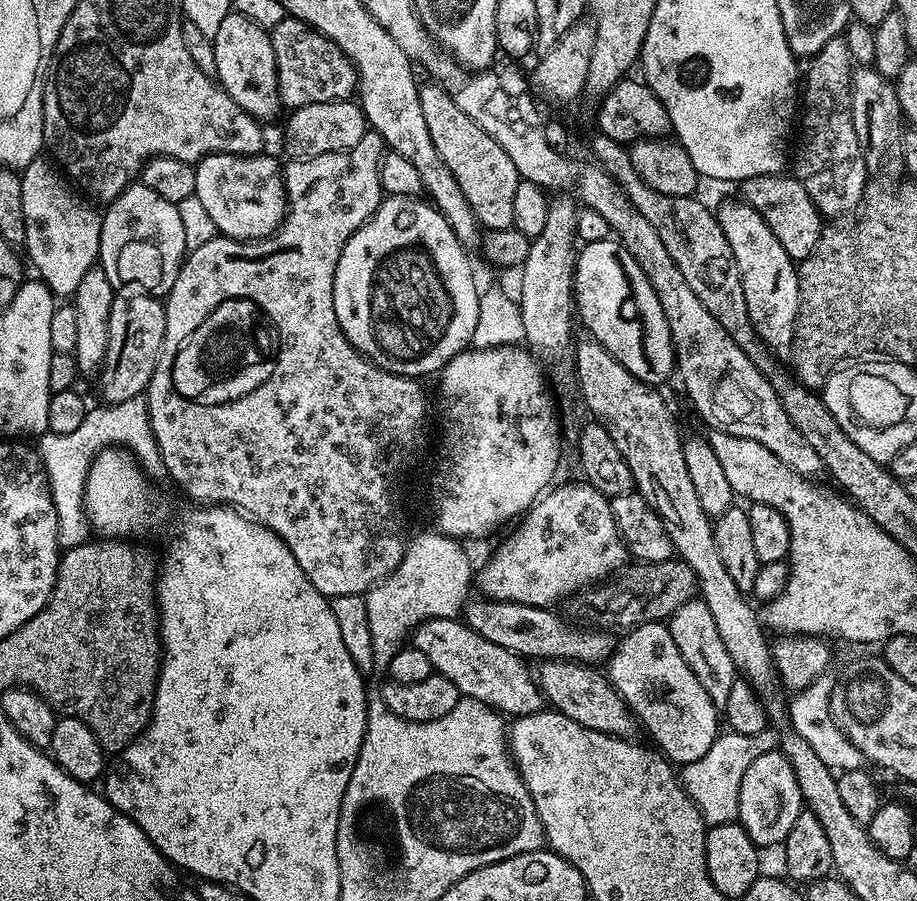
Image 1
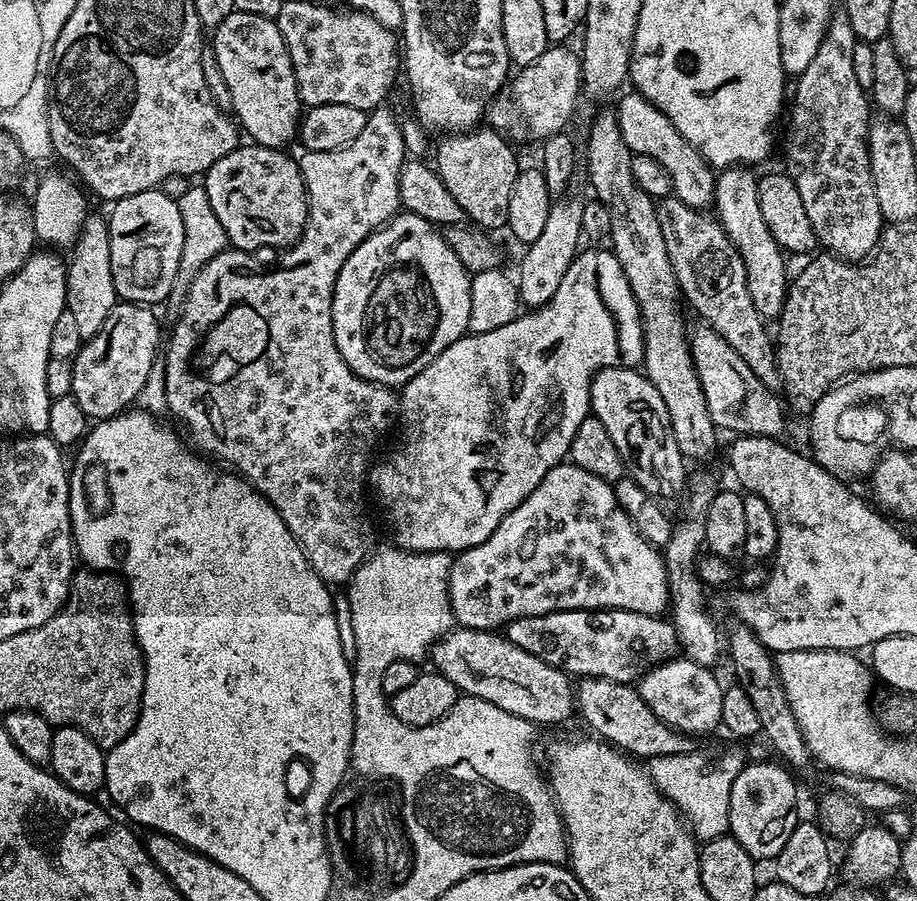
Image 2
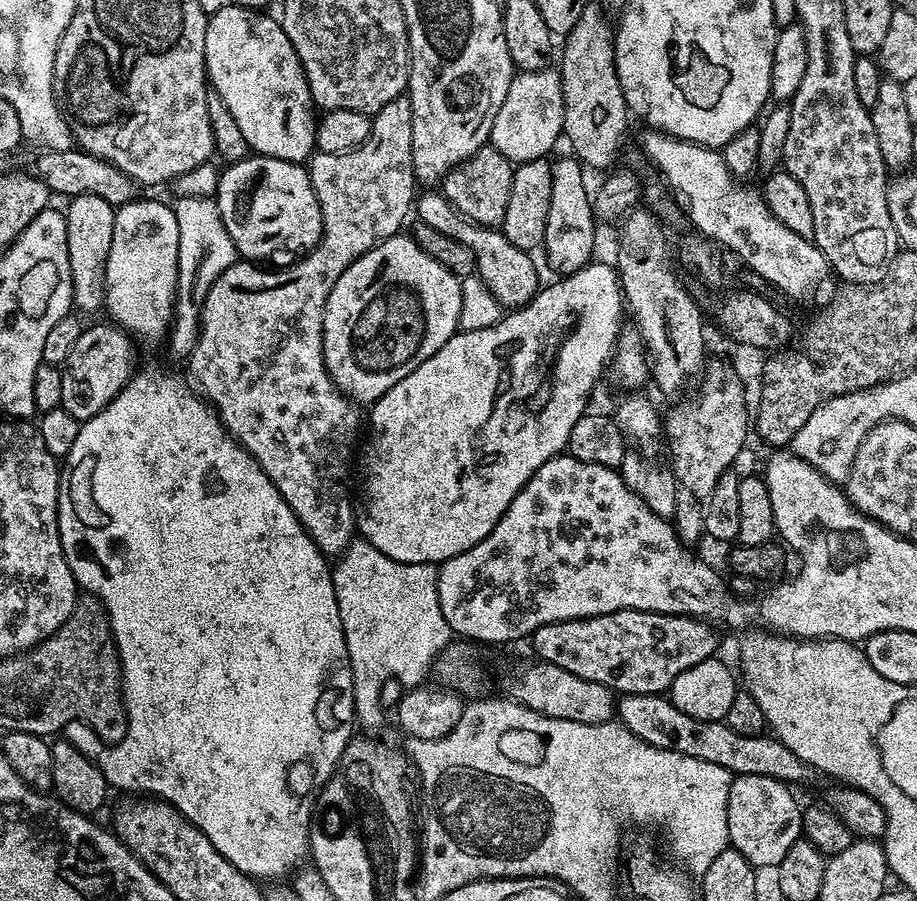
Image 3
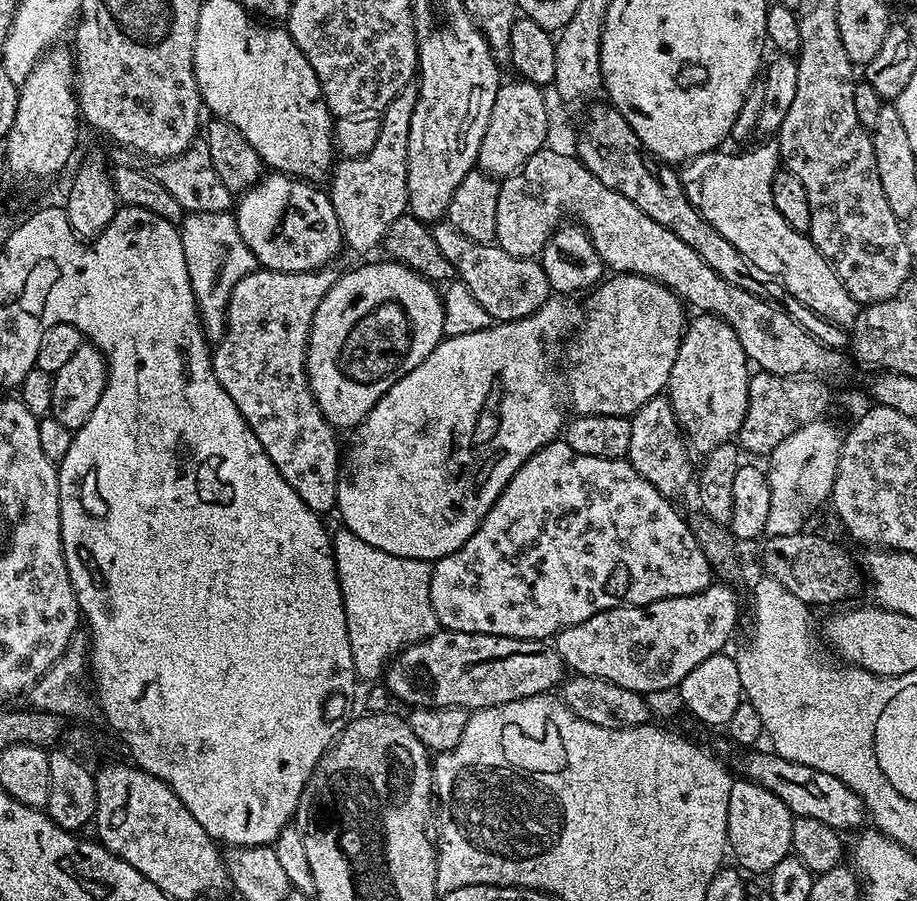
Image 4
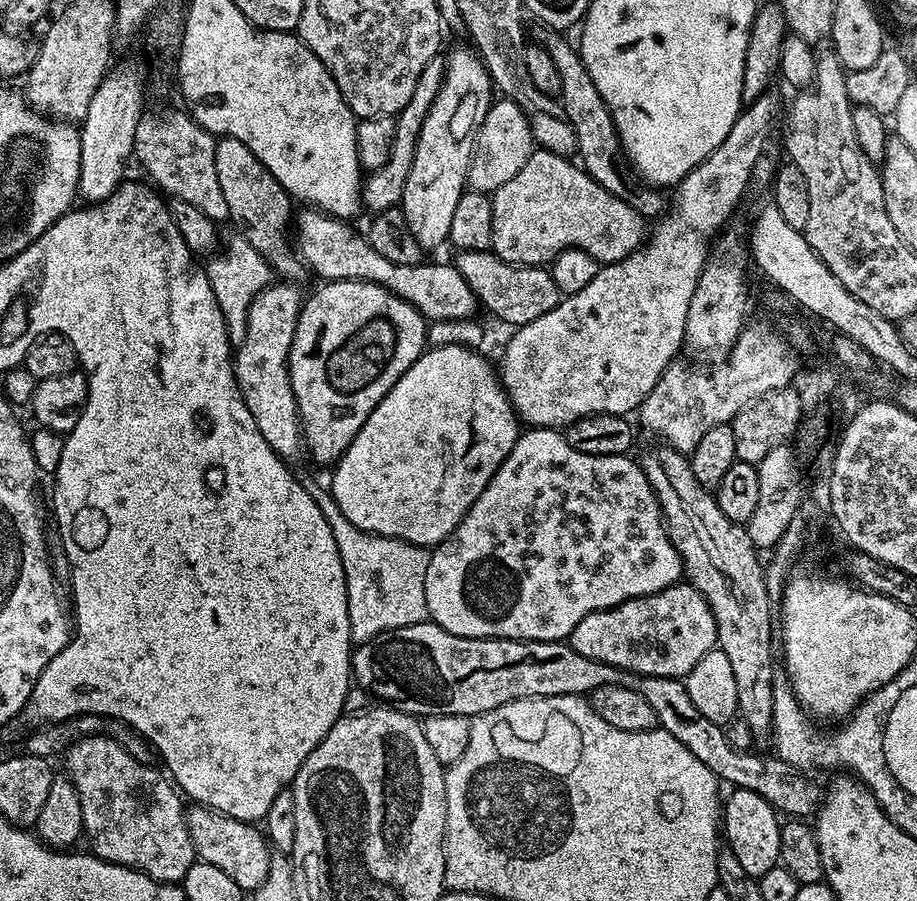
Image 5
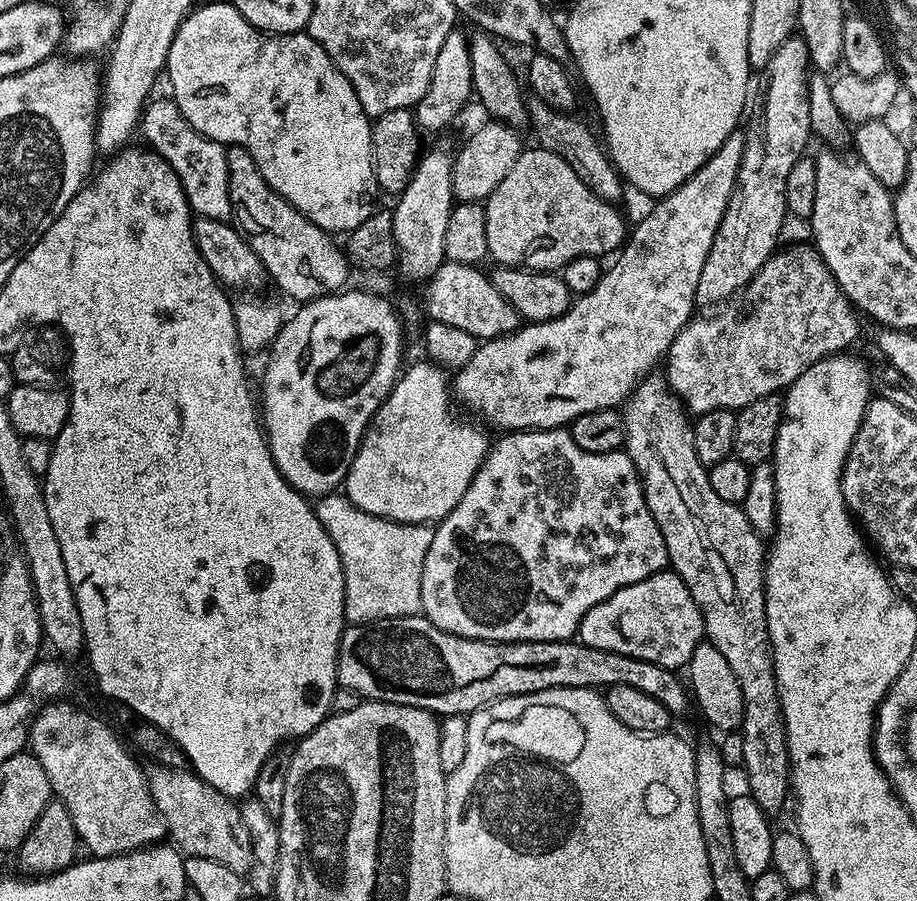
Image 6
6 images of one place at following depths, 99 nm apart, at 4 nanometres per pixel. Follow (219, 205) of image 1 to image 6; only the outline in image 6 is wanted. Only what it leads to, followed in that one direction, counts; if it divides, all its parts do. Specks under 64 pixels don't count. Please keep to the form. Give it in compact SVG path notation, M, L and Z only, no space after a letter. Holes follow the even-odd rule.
M445 263L434 275L428 277L424 288L422 308L429 321L446 326L458 326L477 341L493 340L499 336L511 336L522 326L522 317L498 290L494 290L492 277L487 271L470 264Z

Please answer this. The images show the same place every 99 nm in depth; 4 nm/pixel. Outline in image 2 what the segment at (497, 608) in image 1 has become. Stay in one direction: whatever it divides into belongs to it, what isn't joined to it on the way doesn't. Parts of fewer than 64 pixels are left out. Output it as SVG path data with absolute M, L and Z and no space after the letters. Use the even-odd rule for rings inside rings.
M579 608L518 618L507 624L506 635L514 646L567 672L569 677L610 678L630 685L635 685L645 672L656 665L673 659L678 652L676 628L671 619L614 608Z

